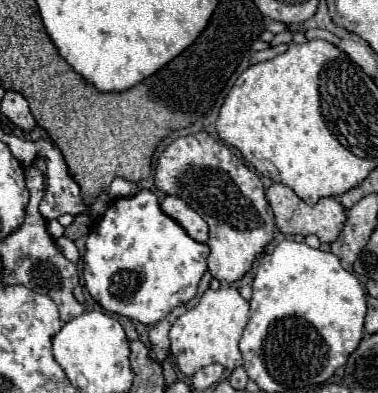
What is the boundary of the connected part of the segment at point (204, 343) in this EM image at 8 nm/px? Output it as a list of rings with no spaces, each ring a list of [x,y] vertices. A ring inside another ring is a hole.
[[[236,288],[206,290],[200,302],[186,314],[182,314],[170,328],[170,354],[174,356],[180,372],[186,376],[194,376],[200,368],[214,362],[222,364],[228,370],[238,368],[242,364],[238,342],[248,318],[248,302],[238,294]]]

